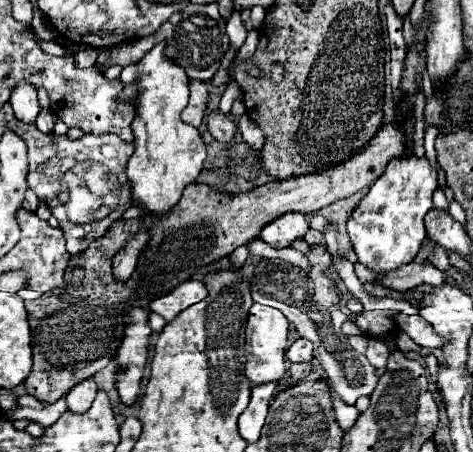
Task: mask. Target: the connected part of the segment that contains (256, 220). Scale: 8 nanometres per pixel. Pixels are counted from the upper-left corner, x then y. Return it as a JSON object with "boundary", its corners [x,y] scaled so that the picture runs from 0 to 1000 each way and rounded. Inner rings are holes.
{"boundary":[[[825,270],[761,341],[681,385],[575,398],[499,434],[457,425],[436,407],[402,407],[355,473],[245,487],[216,527],[190,535],[190,544],[165,562],[165,575],[178,575],[182,593],[182,611],[169,633],[152,637],[144,628],[135,637],[114,637],[76,664],[55,664],[72,779],[68,823],[51,841],[59,872],[101,894],[118,889],[156,850],[173,845],[173,836],[199,832],[245,788],[245,774],[262,748],[262,690],[271,681],[313,681],[321,659],[359,650],[359,642],[397,619],[414,597],[490,562],[503,544],[541,527],[554,500],[592,473],[664,473],[710,442],[778,416],[812,381],[820,358],[850,341],[850,288],[837,279],[837,270]],[[296,509],[313,509],[317,531],[292,566],[292,588],[279,615],[249,624],[237,606],[237,571]]]}

